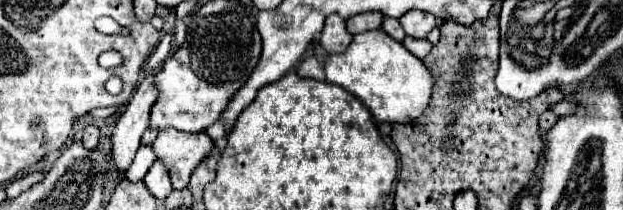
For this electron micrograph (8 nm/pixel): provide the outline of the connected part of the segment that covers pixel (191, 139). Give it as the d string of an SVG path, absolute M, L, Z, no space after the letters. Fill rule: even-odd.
M162 130L152 144L156 160L160 160L172 180L176 190L188 186L192 170L210 154L214 142L208 134L186 134L178 130Z

